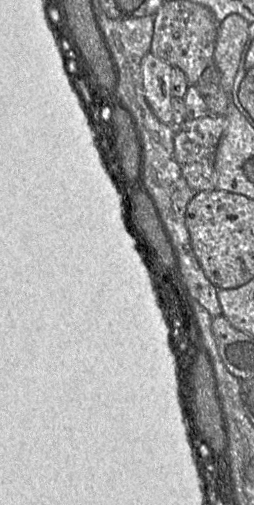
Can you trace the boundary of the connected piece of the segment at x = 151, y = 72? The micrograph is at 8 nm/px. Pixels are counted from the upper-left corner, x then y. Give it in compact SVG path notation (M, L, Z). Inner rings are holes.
M148 52L142 60L141 74L145 96L153 113L162 122L172 124L173 67Z

